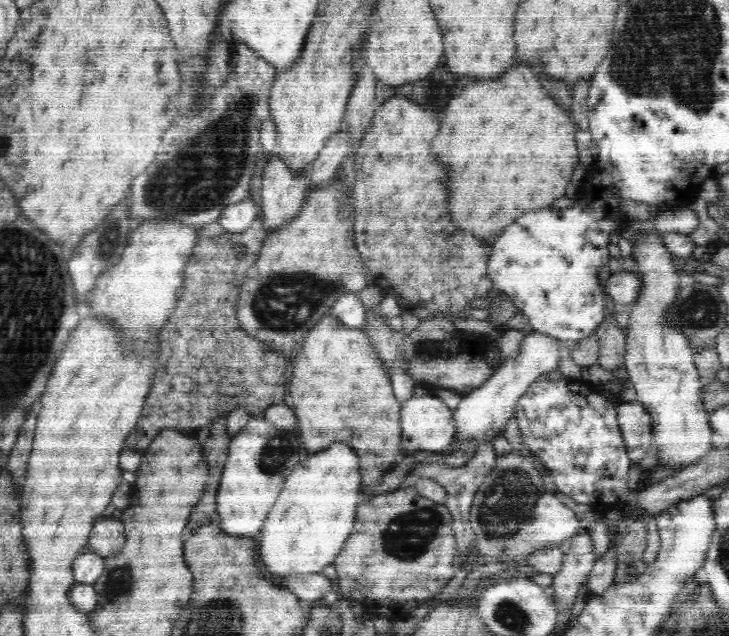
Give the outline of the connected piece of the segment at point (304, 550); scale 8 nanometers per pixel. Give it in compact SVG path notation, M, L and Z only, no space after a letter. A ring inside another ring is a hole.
M332 444L332 448L326 448L322 452L318 452L316 456L308 456L304 462L300 462L296 466L296 470L292 470L292 474L288 476L286 480L286 486L284 490L280 492L274 508L270 510L266 522L264 522L264 528L262 528L262 536L258 540L258 546L260 546L260 558L262 562L266 564L266 568L272 572L272 574L280 574L280 576L288 577L290 575L312 575L322 573L324 568L329 565L333 565L338 554L341 552L343 545L348 540L348 532L353 530L353 521L356 518L356 508L358 505L364 501L363 496L360 496L360 464L356 464L356 452L352 452L352 448L348 448L346 444Z

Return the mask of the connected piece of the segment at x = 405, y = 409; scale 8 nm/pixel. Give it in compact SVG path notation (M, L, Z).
M435 393L413 396L401 403L400 420L402 448L446 453L455 437L455 416L453 411Z

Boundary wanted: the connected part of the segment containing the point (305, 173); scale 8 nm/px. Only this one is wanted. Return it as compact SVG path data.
M274 157L265 162L265 169L262 175L262 213L264 213L263 222L265 226L274 231L275 228L287 226L299 214L300 207L305 201L307 191L309 190L310 168L302 170L299 174L292 174L284 162Z

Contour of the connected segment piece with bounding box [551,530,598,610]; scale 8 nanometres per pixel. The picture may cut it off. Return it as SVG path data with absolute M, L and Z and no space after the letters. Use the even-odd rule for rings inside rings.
M580 530L568 542L569 550L563 558L563 566L553 576L552 595L558 610L574 607L580 586L587 582L590 572L598 557L594 555L594 544L589 530Z

